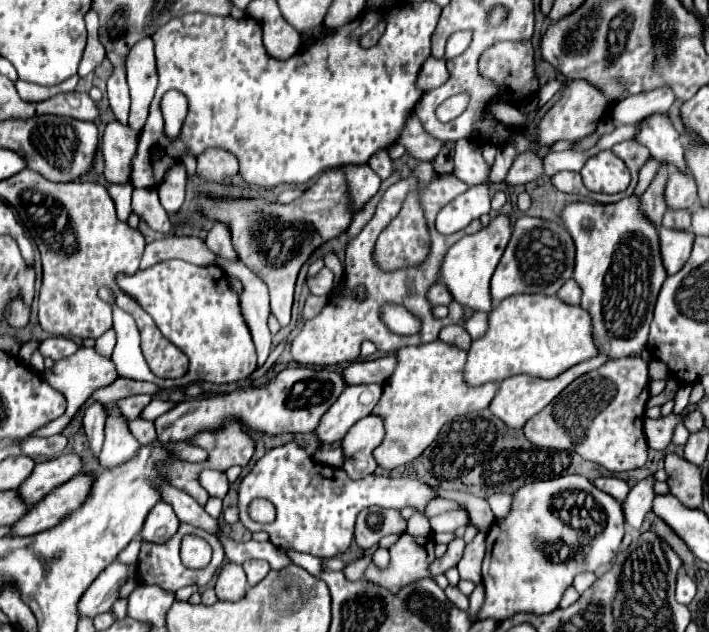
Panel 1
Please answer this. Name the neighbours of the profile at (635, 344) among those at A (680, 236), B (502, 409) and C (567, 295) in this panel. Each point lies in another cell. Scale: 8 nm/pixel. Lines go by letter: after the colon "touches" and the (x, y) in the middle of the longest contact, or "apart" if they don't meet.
A: touches (661, 253)
B: touches (606, 354)
C: touches (580, 287)

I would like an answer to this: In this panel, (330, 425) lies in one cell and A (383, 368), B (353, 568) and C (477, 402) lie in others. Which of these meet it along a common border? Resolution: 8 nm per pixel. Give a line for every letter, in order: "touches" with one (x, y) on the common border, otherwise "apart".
A: touches (366, 383)
B: apart
C: touches (379, 399)

